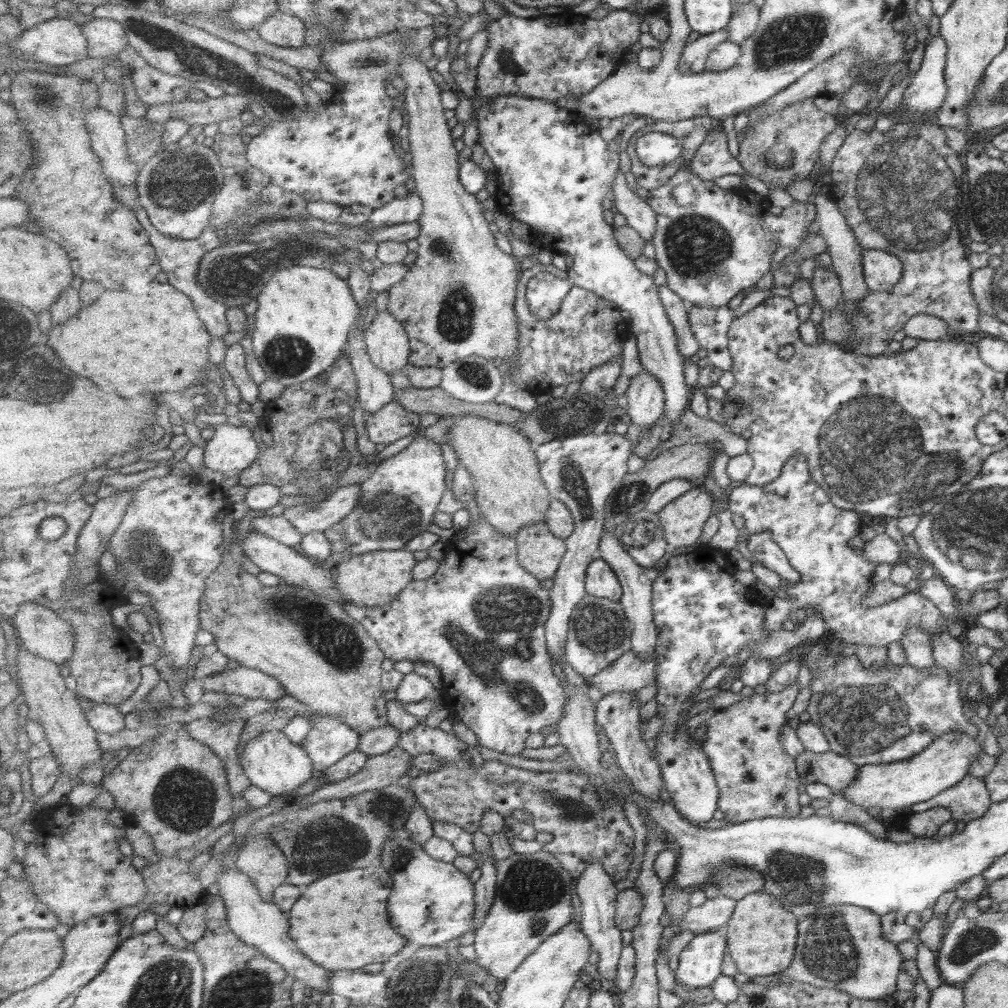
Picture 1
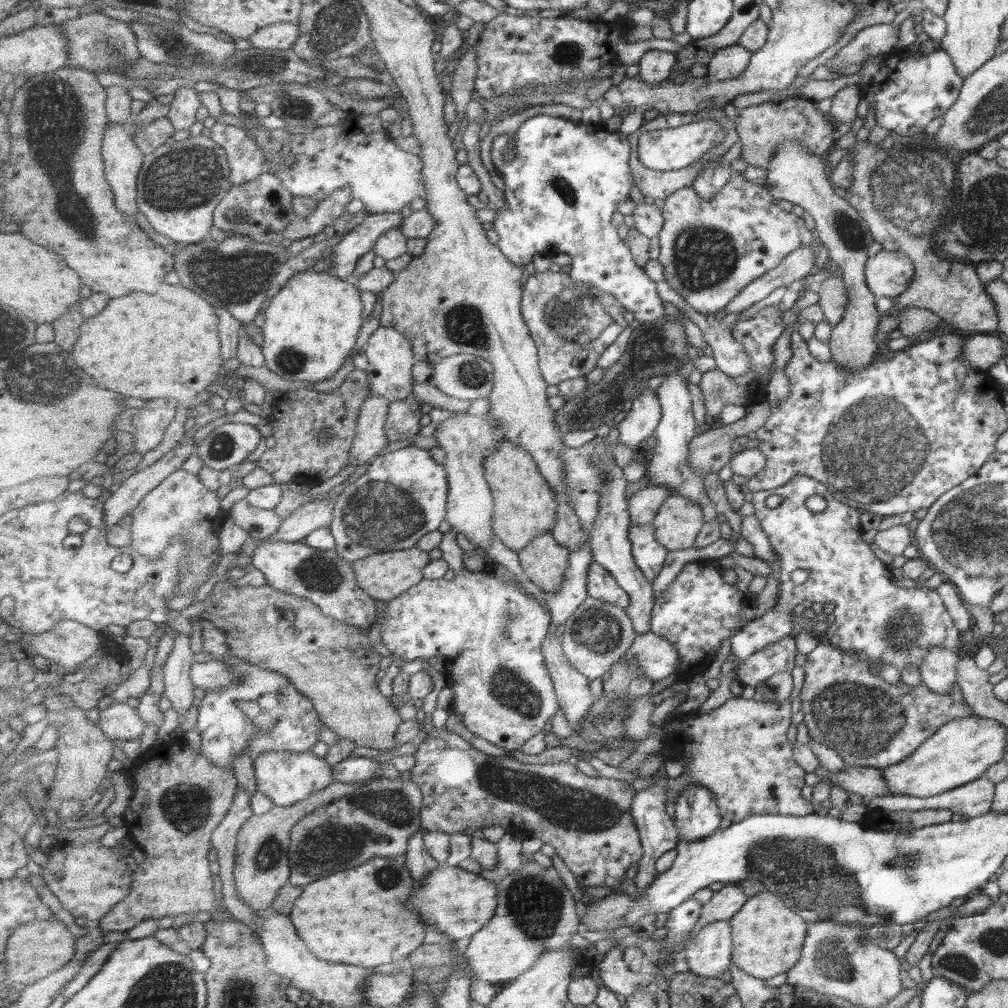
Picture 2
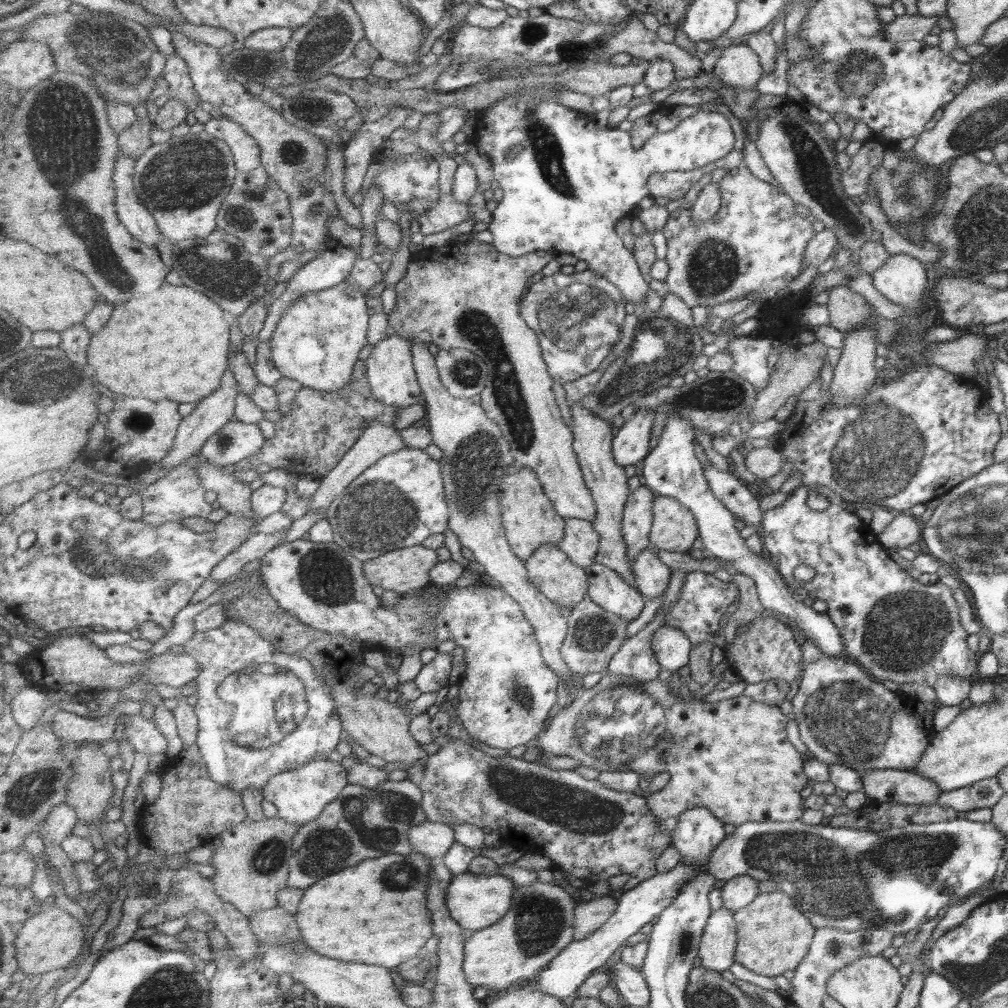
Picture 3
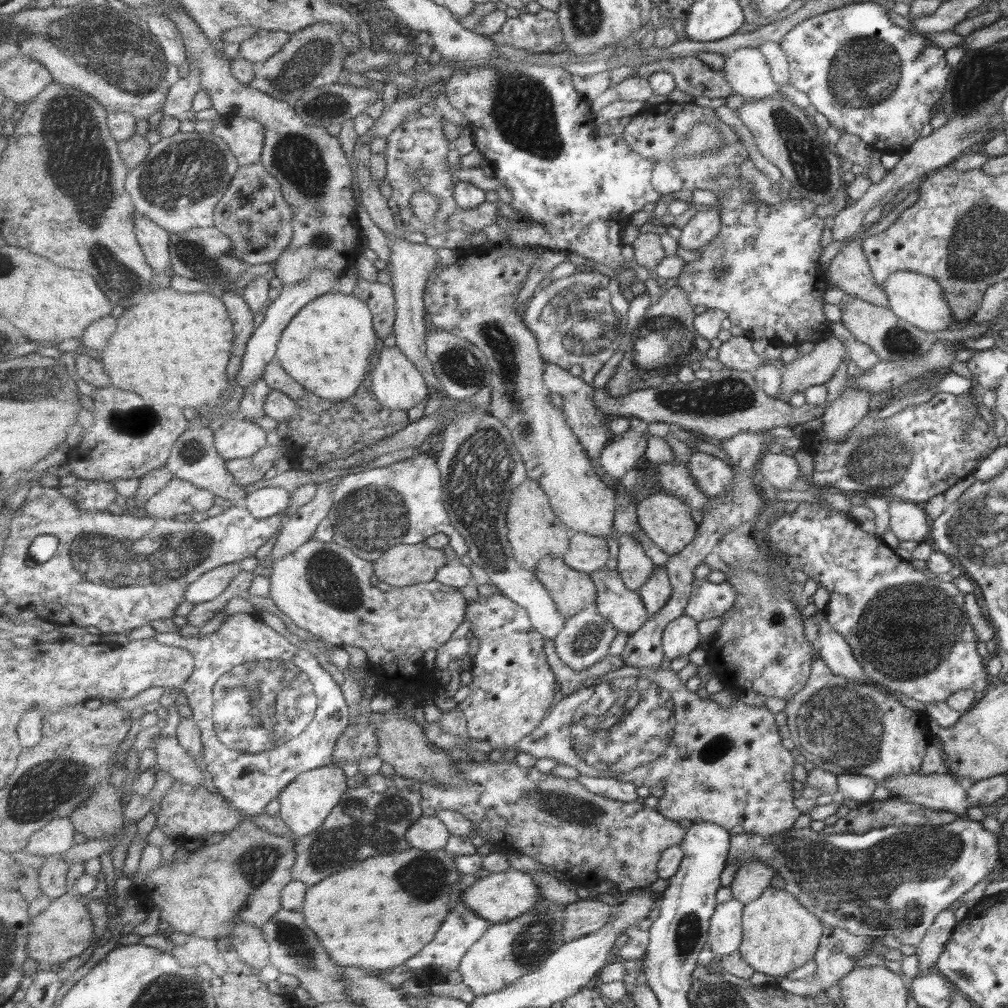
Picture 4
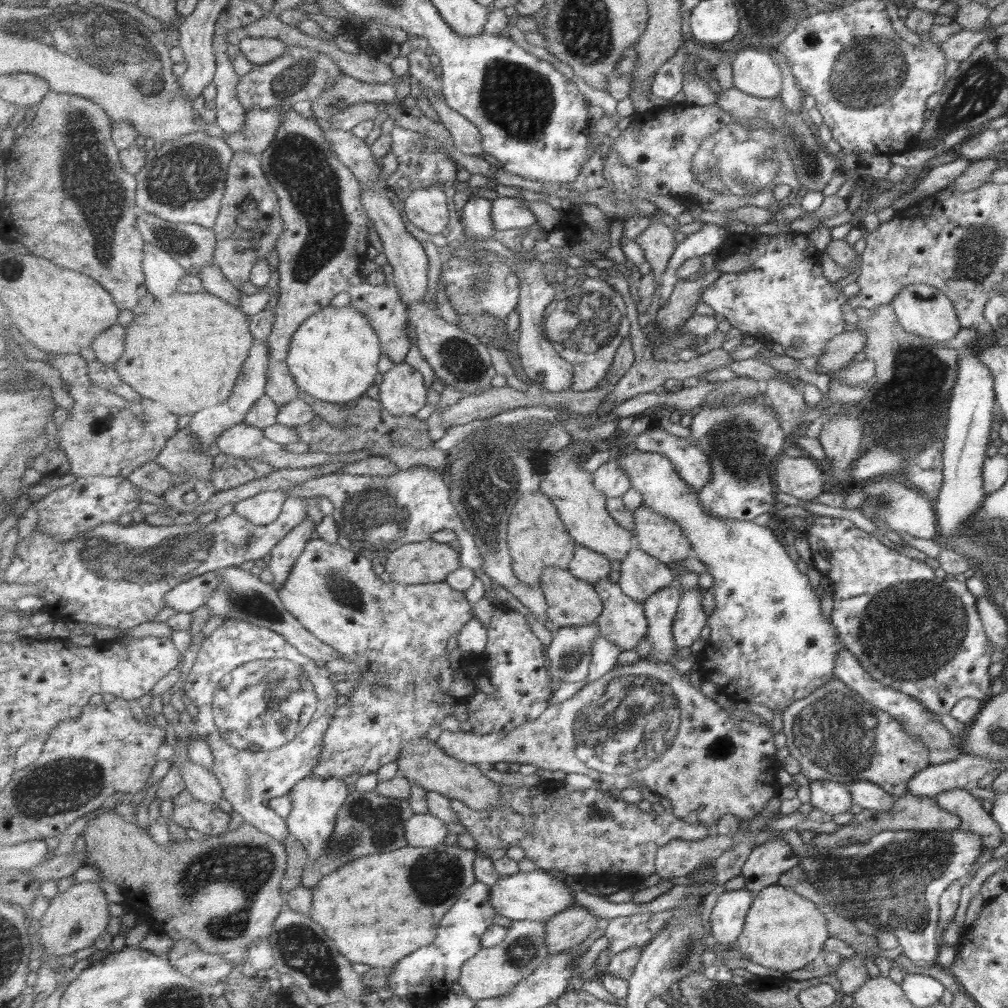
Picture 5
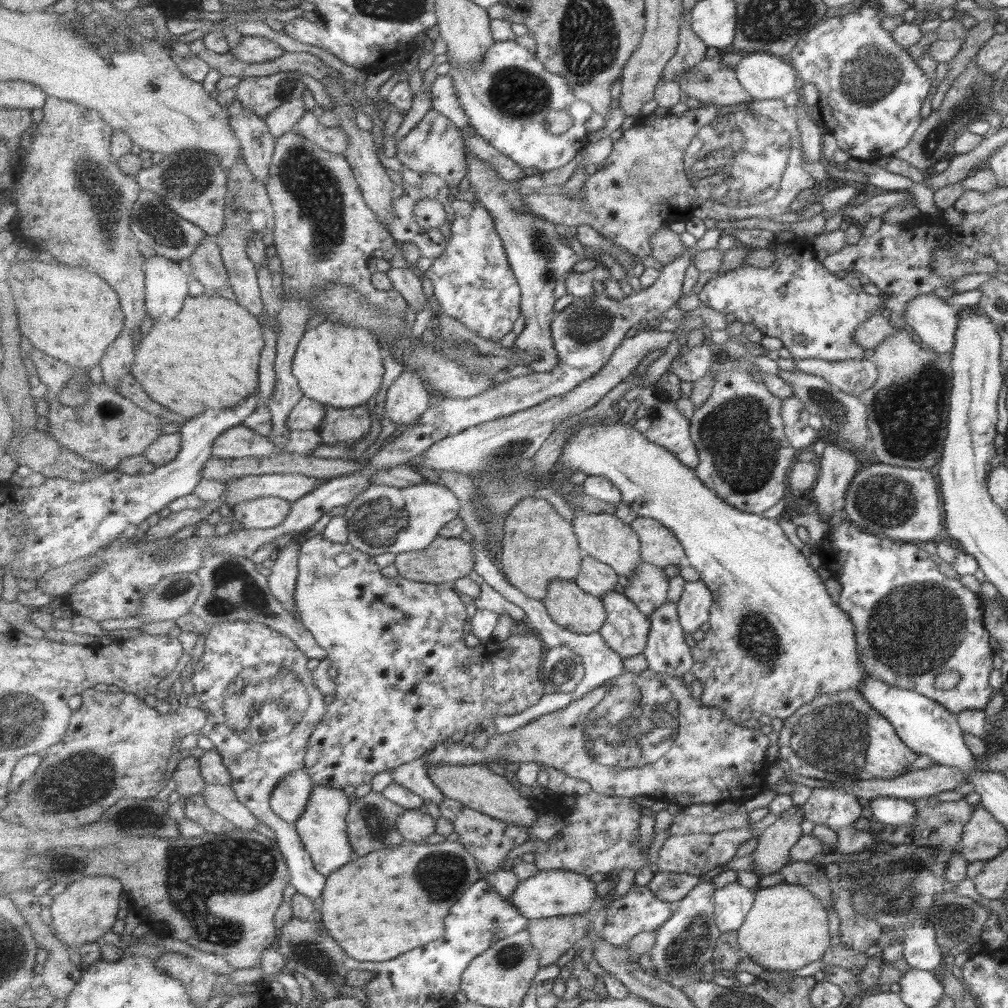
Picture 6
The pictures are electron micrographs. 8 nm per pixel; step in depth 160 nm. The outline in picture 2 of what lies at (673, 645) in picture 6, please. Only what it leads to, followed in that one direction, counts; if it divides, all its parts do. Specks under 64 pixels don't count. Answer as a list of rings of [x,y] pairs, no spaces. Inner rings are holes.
[[[632,523],[629,538],[632,539],[637,566],[640,566],[644,575],[653,582],[663,570],[670,550],[657,540],[656,528],[653,524]]]

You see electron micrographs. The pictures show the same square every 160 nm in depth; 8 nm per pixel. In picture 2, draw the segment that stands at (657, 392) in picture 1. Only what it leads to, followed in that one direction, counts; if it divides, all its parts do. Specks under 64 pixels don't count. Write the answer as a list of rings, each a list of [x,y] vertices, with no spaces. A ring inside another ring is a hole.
[[[644,390],[634,399],[625,418],[616,425],[619,429],[617,442],[626,444],[633,452],[646,451],[645,440],[655,436],[662,417],[660,400],[652,390]]]

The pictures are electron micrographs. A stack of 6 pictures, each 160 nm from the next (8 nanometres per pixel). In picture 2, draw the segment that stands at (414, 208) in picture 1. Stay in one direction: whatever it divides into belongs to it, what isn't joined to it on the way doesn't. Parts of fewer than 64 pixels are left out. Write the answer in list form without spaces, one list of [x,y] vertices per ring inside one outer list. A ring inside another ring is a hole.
[[[401,211],[381,214],[371,213],[369,216],[366,216],[361,223],[354,225],[352,230],[347,232],[335,246],[335,253],[331,259],[331,269],[326,272],[345,280],[352,280],[354,270],[356,269],[359,260],[361,260],[361,257],[374,250],[374,246],[376,245],[378,238],[382,234],[385,234],[392,228],[401,227],[403,221],[404,218]]]

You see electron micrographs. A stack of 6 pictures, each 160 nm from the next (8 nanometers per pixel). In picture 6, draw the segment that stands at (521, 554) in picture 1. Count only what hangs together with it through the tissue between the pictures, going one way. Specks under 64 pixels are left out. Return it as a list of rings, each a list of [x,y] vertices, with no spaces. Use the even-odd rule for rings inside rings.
[[[553,579],[548,588],[548,596],[542,600],[546,604],[548,614],[552,620],[562,627],[572,630],[577,634],[591,634],[599,632],[608,618],[608,611],[602,598],[589,594],[583,590],[574,580]]]

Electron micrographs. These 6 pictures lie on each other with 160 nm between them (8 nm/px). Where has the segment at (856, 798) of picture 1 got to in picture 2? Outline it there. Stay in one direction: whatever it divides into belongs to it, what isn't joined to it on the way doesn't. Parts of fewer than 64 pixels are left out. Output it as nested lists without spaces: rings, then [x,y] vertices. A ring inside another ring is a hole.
[[[977,715],[955,718],[940,726],[907,758],[880,769],[891,795],[927,798],[951,790],[982,776],[982,772],[1002,759],[1006,728],[992,718]]]

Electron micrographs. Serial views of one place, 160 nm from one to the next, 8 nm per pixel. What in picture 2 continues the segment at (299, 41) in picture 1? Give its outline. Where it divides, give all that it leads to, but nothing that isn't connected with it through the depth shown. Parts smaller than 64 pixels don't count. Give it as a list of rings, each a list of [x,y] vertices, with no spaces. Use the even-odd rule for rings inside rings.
[[[276,22],[260,28],[251,36],[250,42],[262,49],[289,50],[300,38],[300,26],[294,22]]]

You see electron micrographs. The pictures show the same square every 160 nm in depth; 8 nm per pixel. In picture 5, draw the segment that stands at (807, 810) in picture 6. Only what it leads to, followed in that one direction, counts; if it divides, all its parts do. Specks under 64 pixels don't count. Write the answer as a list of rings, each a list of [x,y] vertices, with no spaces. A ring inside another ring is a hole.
[[[808,781],[810,803],[813,809],[823,811],[824,814],[834,816],[849,812],[852,802],[846,786],[835,781]]]

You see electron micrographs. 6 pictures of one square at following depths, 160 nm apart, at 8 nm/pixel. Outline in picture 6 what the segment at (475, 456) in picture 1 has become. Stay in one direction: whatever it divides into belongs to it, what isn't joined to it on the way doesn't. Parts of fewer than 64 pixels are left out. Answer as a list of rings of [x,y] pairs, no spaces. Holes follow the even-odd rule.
[[[527,497],[505,519],[500,543],[502,572],[506,579],[531,598],[542,601],[548,596],[553,579],[573,581],[581,572],[588,552],[581,548],[573,523],[544,498]]]

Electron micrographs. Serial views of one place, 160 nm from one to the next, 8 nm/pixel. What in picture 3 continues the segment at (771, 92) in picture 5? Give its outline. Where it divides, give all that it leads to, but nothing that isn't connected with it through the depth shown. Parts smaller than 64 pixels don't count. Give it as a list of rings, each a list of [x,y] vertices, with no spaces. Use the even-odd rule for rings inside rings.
[[[742,43],[726,47],[715,63],[713,72],[729,86],[747,90],[755,88],[765,75],[760,56],[749,45]]]

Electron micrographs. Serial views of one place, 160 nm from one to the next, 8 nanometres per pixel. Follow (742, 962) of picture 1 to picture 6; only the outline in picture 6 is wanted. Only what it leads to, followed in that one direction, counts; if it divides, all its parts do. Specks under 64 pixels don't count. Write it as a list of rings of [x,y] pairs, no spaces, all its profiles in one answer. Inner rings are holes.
[[[786,883],[760,888],[744,925],[738,929],[738,944],[744,952],[771,971],[792,971],[824,957],[829,946],[827,914],[815,895],[804,887]]]

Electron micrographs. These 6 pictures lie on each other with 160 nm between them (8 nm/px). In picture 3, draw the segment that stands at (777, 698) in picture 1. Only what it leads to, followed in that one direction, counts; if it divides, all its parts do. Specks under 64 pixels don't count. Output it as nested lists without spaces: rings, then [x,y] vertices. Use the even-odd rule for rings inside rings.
[[[604,673],[601,680],[589,689],[582,689],[582,692],[576,696],[569,706],[559,708],[555,712],[554,718],[551,719],[550,725],[546,727],[537,738],[539,745],[543,748],[543,752],[548,755],[569,756],[580,761],[581,765],[585,765],[603,771],[625,771],[631,768],[637,771],[641,776],[643,774],[659,774],[660,772],[668,772],[671,780],[663,786],[659,792],[652,793],[650,796],[651,808],[657,815],[657,819],[663,822],[667,818],[678,817],[685,814],[685,810],[691,810],[695,806],[705,806],[709,808],[712,814],[719,818],[724,824],[732,824],[735,828],[747,824],[747,822],[793,822],[799,819],[803,814],[803,801],[799,792],[805,786],[805,776],[801,770],[801,758],[799,754],[793,750],[793,746],[787,742],[785,738],[785,716],[779,712],[779,708],[775,705],[766,705],[757,702],[754,698],[749,698],[743,694],[736,697],[720,700],[715,703],[706,702],[699,697],[685,699],[681,695],[673,695],[669,689],[669,679],[667,685],[661,684],[660,681],[637,681],[632,676],[617,676],[616,674]]]

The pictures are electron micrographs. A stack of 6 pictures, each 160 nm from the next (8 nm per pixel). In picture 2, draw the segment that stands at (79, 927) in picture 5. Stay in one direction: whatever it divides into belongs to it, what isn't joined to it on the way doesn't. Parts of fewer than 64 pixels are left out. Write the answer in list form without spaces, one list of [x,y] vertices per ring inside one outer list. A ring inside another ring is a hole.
[[[55,918],[34,920],[16,928],[8,940],[6,952],[9,991],[33,984],[69,965],[69,962],[72,962],[75,954],[77,954],[76,942],[76,936],[69,932],[67,925]]]

